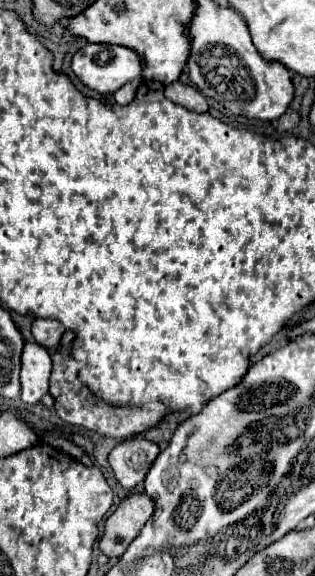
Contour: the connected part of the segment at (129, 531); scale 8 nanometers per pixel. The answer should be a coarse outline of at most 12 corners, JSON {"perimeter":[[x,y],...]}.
{"perimeter":[[126,496],[104,524],[98,544],[108,558],[122,556],[140,534],[154,502]]}

